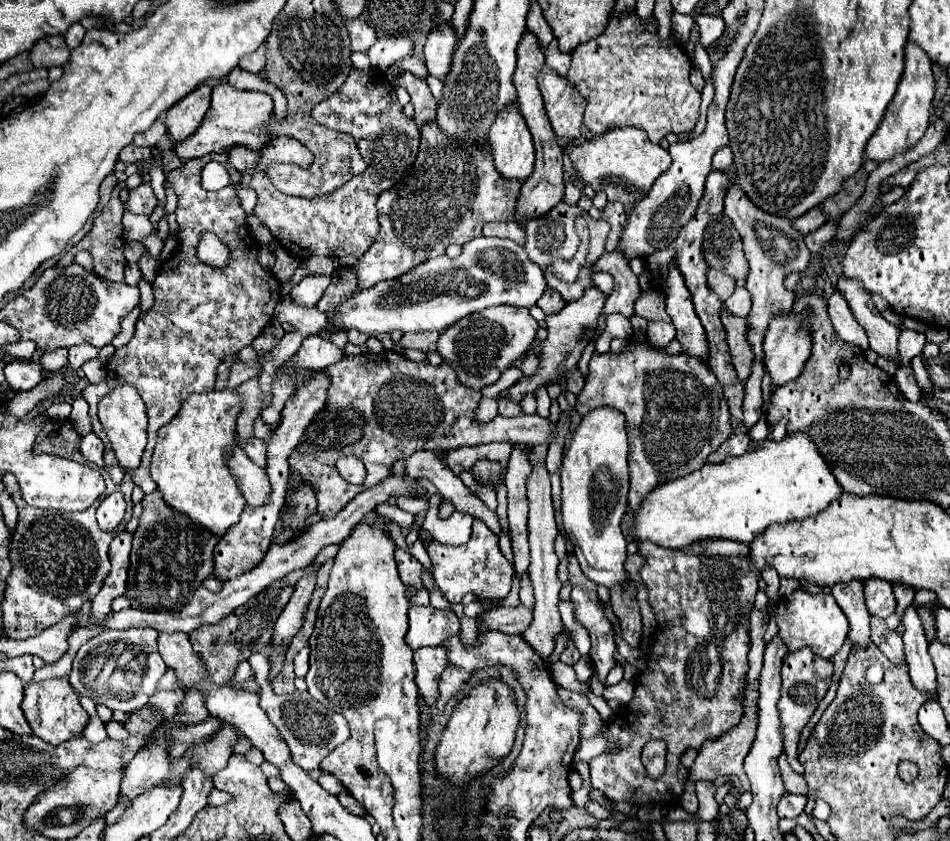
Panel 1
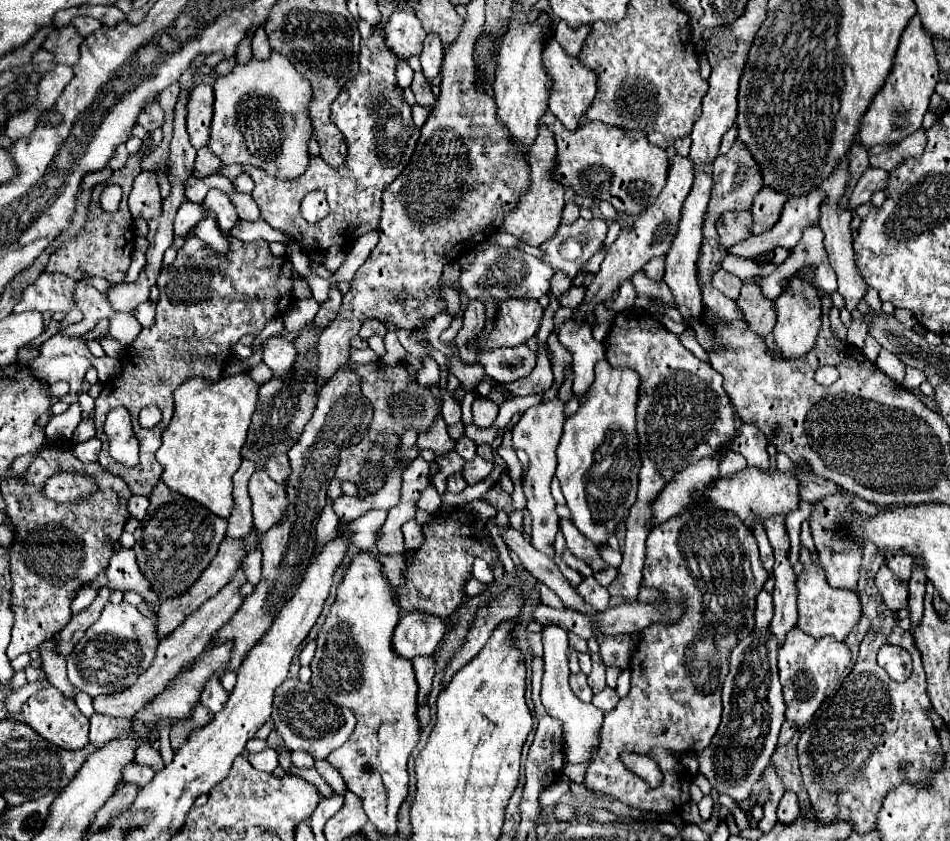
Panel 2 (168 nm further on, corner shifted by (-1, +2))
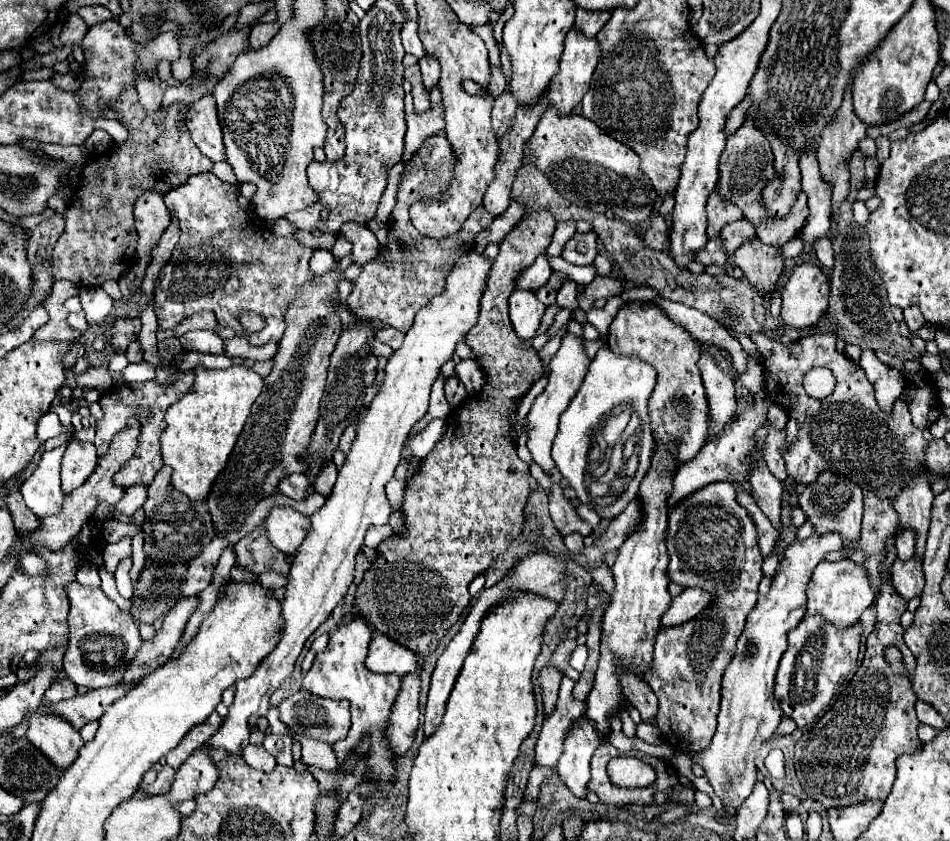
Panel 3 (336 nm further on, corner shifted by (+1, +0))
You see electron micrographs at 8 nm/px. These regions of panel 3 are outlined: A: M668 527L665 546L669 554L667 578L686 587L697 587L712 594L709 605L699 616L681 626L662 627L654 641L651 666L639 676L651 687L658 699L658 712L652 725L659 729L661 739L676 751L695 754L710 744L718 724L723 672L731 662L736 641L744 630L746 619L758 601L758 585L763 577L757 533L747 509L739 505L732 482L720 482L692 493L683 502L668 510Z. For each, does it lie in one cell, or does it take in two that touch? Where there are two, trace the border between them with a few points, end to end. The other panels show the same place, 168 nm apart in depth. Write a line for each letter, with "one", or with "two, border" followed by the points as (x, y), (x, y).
A: one

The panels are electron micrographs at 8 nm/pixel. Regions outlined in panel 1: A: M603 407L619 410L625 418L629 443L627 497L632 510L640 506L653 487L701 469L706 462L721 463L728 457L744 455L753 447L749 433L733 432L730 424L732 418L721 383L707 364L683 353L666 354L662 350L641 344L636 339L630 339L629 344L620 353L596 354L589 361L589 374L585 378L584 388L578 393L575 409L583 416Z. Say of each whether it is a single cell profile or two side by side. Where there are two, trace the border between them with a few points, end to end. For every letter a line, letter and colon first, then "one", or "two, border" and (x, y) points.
A: two, border (733, 432), (706, 458), (707, 461)

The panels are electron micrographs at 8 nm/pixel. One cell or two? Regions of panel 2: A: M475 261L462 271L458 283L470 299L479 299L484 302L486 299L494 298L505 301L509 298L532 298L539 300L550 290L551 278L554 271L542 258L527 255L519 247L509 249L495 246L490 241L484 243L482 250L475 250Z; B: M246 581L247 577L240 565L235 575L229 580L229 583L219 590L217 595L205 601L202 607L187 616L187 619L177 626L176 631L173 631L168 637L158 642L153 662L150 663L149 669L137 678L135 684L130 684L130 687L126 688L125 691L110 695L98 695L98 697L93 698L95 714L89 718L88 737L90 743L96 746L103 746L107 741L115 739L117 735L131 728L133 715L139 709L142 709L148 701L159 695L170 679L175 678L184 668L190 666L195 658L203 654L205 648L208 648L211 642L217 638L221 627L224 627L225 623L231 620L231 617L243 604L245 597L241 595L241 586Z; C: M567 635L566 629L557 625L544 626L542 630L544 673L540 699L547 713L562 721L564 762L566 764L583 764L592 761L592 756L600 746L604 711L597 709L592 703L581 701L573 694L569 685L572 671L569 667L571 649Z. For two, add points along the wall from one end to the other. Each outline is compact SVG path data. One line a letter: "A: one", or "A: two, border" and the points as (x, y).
A: one
B: two, border (95, 713), (104, 714), (107, 717), (123, 717), (130, 720)
C: one

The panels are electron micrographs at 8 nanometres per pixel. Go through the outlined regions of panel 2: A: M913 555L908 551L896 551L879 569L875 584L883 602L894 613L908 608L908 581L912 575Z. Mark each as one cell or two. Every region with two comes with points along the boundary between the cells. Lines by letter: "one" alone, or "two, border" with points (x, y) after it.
A: two, border (886, 563), (896, 574), (907, 583)

